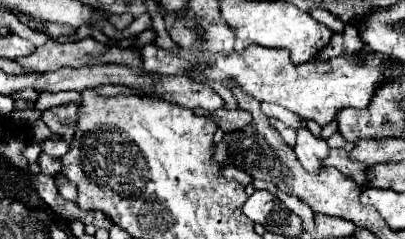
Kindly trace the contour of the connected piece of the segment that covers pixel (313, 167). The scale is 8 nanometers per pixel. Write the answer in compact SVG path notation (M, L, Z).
M296 128L296 134L298 134L298 140L294 144L296 158L308 172L316 174L322 168L322 160L328 156L330 148L326 146L326 140L314 138L308 128Z

